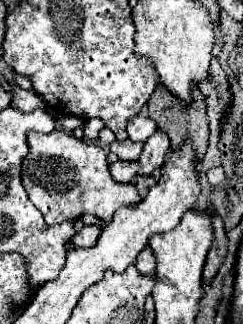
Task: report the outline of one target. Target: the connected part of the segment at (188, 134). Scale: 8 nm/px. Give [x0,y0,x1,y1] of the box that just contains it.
[149,86,209,162]

